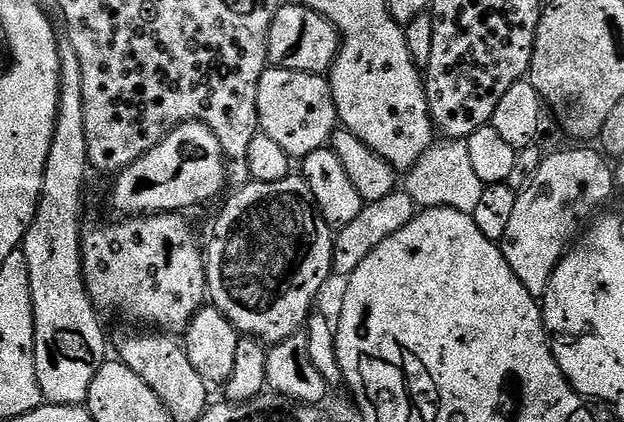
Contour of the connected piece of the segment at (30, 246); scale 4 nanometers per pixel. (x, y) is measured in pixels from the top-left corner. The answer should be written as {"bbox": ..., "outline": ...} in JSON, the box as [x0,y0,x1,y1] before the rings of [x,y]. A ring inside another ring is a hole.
{"bbox":[22,43,109,405],"outline":[[[64,43],[60,47],[60,102],[56,130],[50,143],[50,155],[46,159],[38,211],[26,231],[22,246],[26,255],[26,267],[30,271],[38,387],[41,398],[50,405],[84,405],[90,383],[94,382],[94,377],[109,356],[108,341],[104,338],[103,327],[100,326],[101,314],[92,305],[84,282],[84,264],[80,258],[80,212],[84,209],[84,180],[88,173],[90,174],[86,151],[86,111],[82,111],[82,63],[78,63],[74,47]]]}

